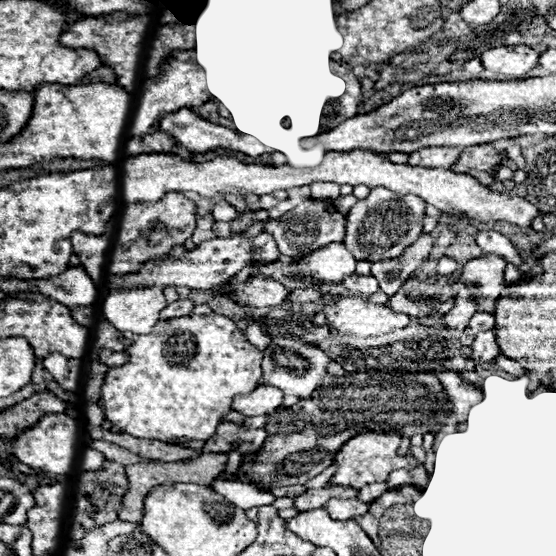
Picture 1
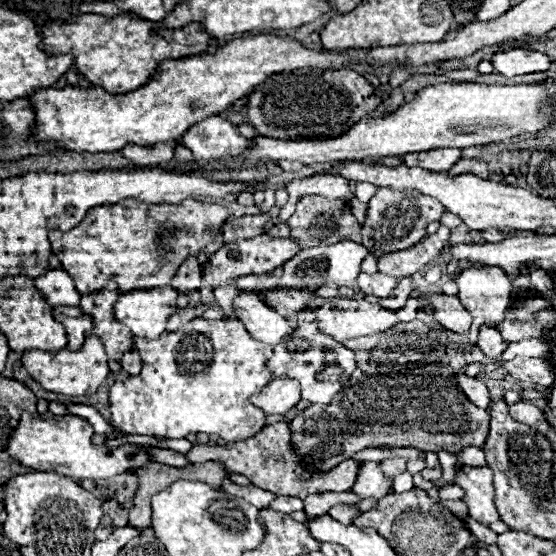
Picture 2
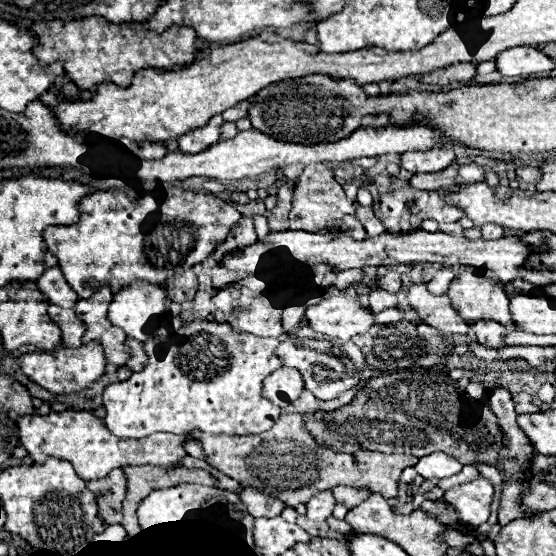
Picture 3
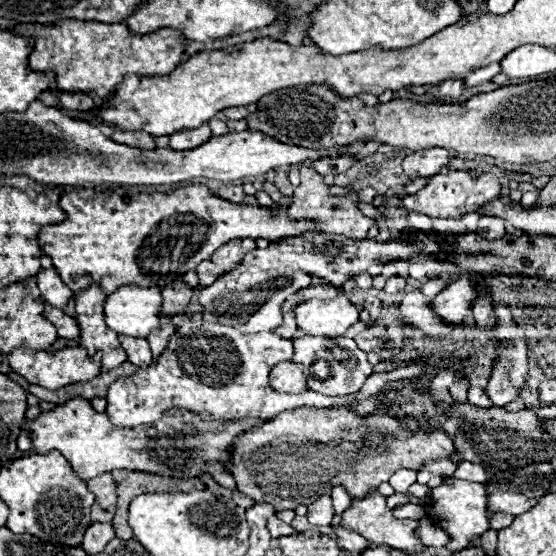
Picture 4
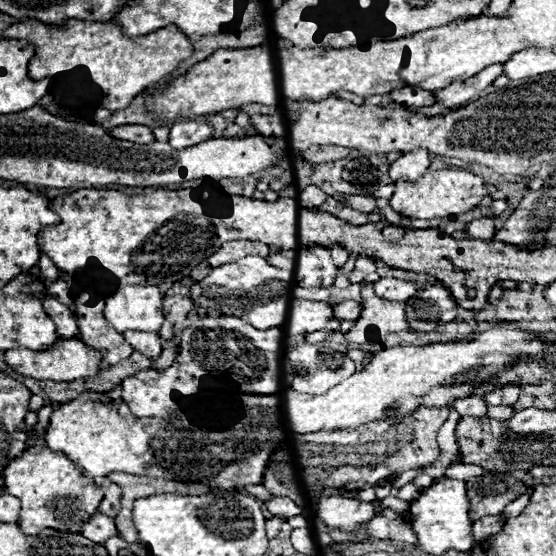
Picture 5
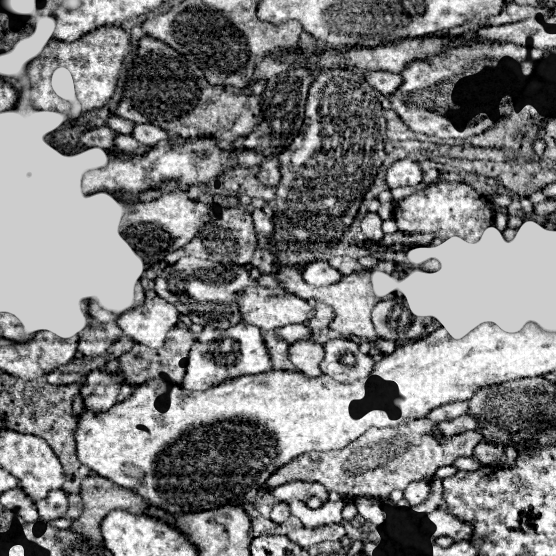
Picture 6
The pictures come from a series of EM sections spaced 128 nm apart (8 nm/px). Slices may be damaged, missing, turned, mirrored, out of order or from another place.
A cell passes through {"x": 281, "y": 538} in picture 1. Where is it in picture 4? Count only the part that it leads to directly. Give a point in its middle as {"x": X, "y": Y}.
{"x": 278, "y": 529}

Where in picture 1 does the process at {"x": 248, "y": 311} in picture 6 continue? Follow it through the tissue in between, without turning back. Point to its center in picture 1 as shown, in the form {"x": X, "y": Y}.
{"x": 358, "y": 317}

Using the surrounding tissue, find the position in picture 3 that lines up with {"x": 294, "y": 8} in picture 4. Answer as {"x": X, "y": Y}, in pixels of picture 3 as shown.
{"x": 294, "y": 8}

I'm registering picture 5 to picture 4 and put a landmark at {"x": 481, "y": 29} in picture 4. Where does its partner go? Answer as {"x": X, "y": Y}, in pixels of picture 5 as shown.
{"x": 474, "y": 30}

